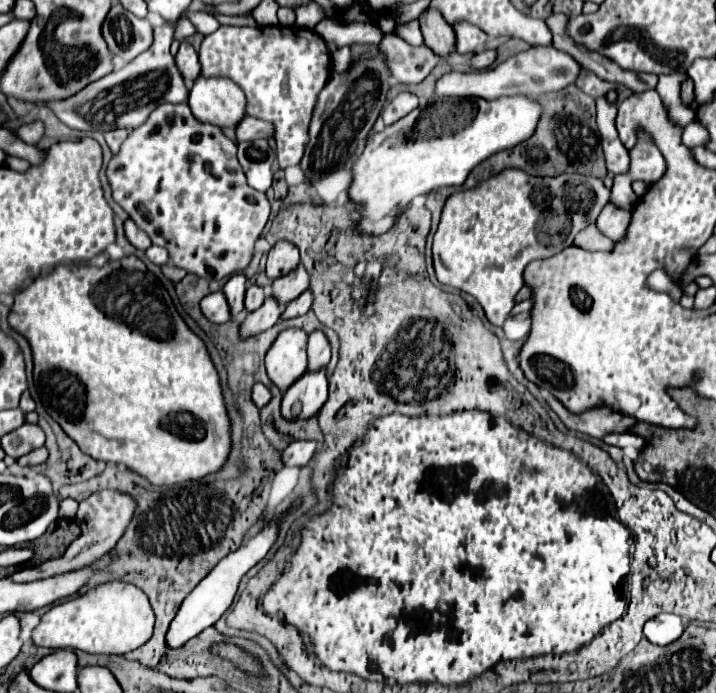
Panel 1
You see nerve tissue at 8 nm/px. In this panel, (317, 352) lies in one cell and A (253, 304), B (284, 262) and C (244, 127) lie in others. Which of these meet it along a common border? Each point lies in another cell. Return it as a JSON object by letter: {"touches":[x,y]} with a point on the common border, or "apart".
{"A":"apart","B":"apart","C":"apart"}

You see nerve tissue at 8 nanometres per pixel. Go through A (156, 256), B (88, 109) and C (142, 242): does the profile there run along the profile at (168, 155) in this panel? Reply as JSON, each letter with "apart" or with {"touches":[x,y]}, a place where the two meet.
{"A":{"touches":[164,248]},"B":{"touches":[154,110]},"C":{"touches":[141,229]}}

